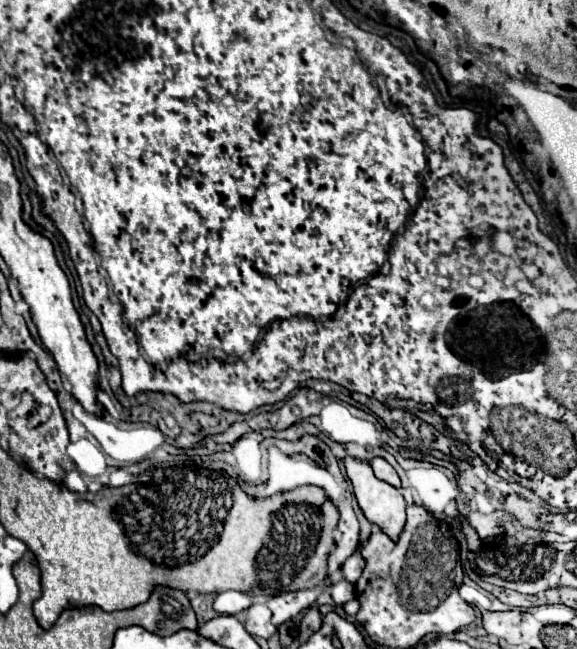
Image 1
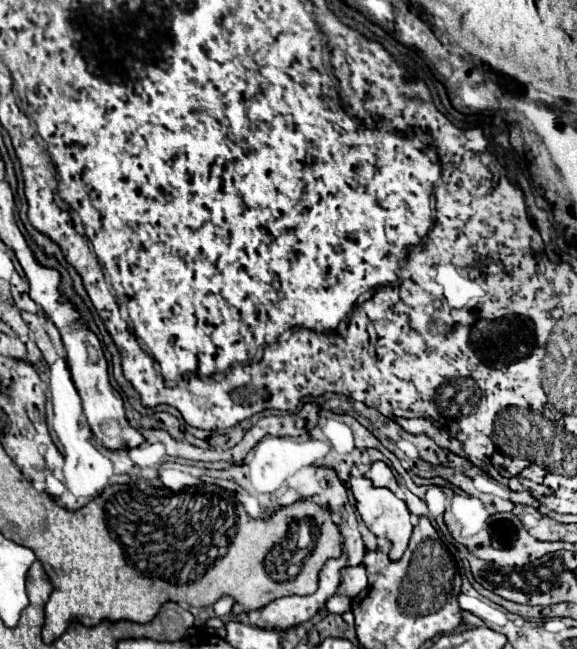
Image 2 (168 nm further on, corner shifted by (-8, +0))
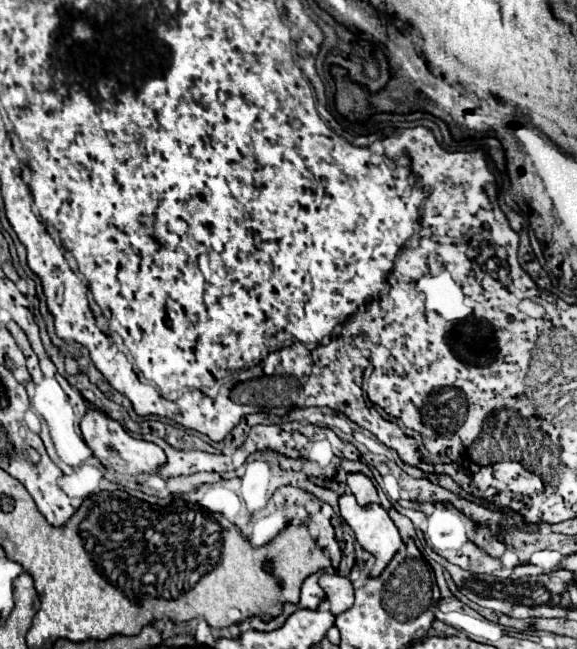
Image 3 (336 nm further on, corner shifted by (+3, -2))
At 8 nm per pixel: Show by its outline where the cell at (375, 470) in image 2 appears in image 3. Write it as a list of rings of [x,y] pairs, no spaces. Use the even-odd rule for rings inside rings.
[[[353,472],[347,476],[347,486],[349,486],[349,492],[355,494],[357,502],[361,506],[367,506],[371,502],[379,502],[379,496],[377,496],[377,488],[375,484],[361,472]]]

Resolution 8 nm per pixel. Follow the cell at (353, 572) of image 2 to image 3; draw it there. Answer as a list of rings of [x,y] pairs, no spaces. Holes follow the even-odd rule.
[[[321,574],[319,584],[325,590],[327,600],[331,604],[331,612],[335,616],[351,608],[351,604],[353,604],[353,584],[351,584],[349,578],[337,576],[337,574]]]

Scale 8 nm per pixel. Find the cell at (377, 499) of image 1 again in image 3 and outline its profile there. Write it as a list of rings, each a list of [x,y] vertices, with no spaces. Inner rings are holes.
[[[353,494],[339,496],[339,512],[353,528],[357,542],[377,558],[371,576],[379,576],[403,544],[397,526],[381,504],[361,508]]]

